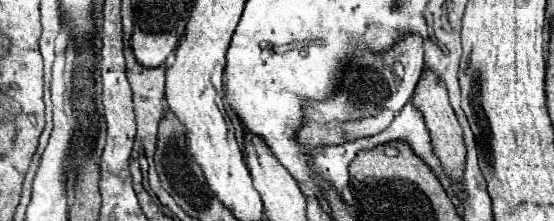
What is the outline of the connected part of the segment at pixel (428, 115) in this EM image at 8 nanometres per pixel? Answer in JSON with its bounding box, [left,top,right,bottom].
[412,69,466,181]

